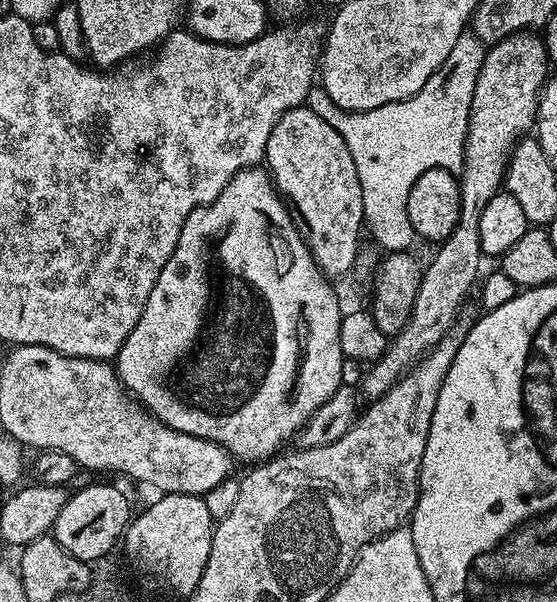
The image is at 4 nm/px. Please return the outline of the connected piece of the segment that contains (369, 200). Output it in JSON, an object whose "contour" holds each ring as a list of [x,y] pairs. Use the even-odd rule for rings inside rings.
{"contour":[[[465,34],[454,42],[454,50],[450,50],[450,58],[442,62],[442,66],[429,78],[426,86],[405,100],[390,102],[386,106],[378,106],[365,112],[347,112],[342,110],[326,94],[322,86],[313,86],[308,91],[306,106],[318,114],[346,142],[350,150],[350,158],[354,158],[354,170],[358,170],[358,182],[362,186],[362,210],[366,232],[373,236],[384,250],[408,250],[413,246],[414,233],[410,226],[410,214],[406,214],[406,202],[410,198],[410,190],[422,174],[431,168],[445,168],[448,172],[461,173],[464,170],[464,139],[468,133],[468,115],[474,98],[474,86],[478,82],[478,74],[482,70],[482,62],[486,44],[475,34]]]}

